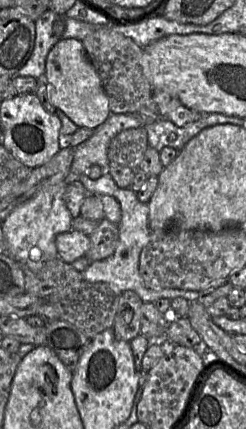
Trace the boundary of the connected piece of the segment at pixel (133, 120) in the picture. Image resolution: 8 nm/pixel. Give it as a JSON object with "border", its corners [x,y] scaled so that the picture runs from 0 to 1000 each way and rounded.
{"border":[[[447,263],[431,282],[378,312],[301,345],[285,410],[317,413],[378,385],[411,389],[415,403],[443,403],[435,347],[463,317],[500,303],[577,294],[565,270]]]}

